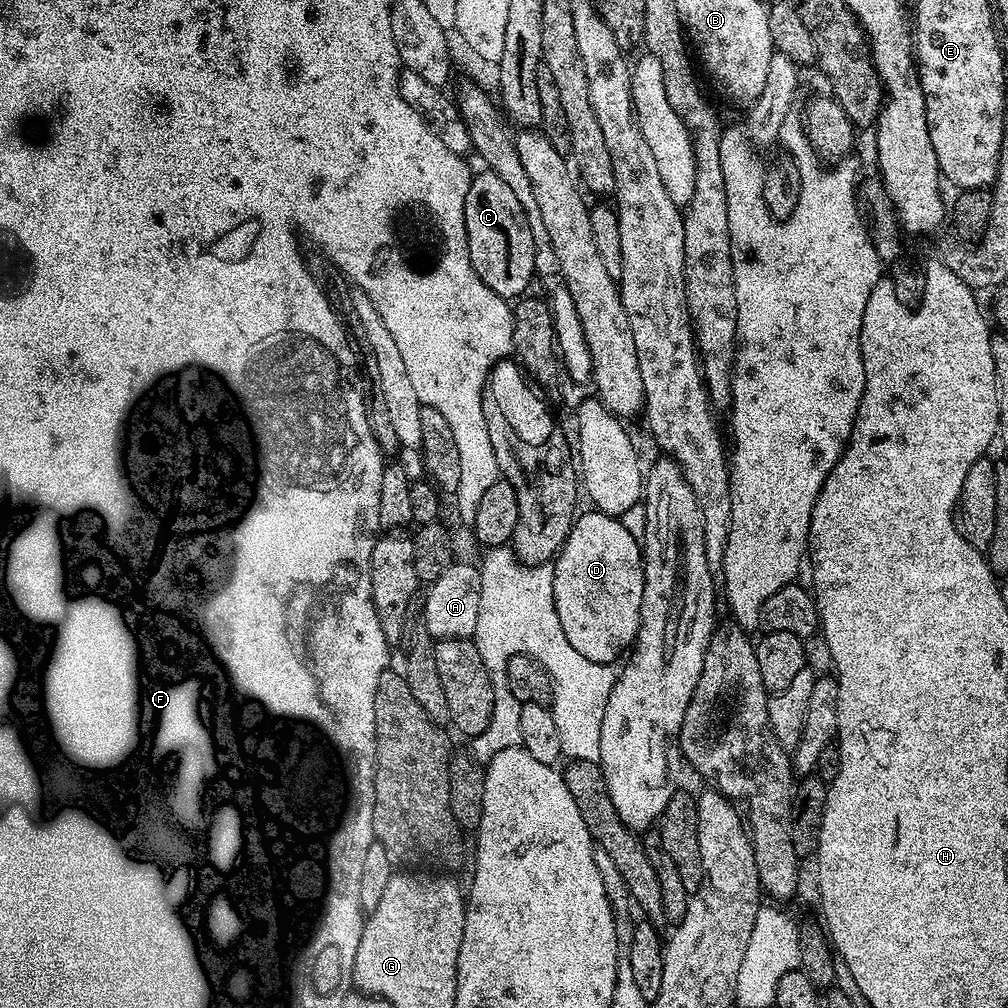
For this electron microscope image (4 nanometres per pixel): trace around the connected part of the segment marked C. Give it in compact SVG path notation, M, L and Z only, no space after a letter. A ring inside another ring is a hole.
M483 170L467 185L468 193L464 203L466 238L470 250L470 262L490 290L505 298L520 298L525 295L528 283L536 276L534 266L534 238L528 229L526 214L518 198L506 184L491 170Z

